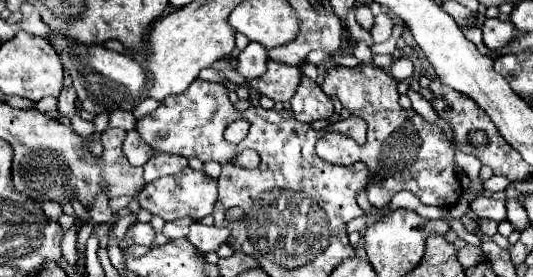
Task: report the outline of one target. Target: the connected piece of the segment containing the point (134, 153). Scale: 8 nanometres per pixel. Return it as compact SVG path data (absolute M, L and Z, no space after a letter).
M133 129L127 132L123 143L123 153L133 166L143 166L155 154L155 150L148 144L145 144L141 140L141 136Z

